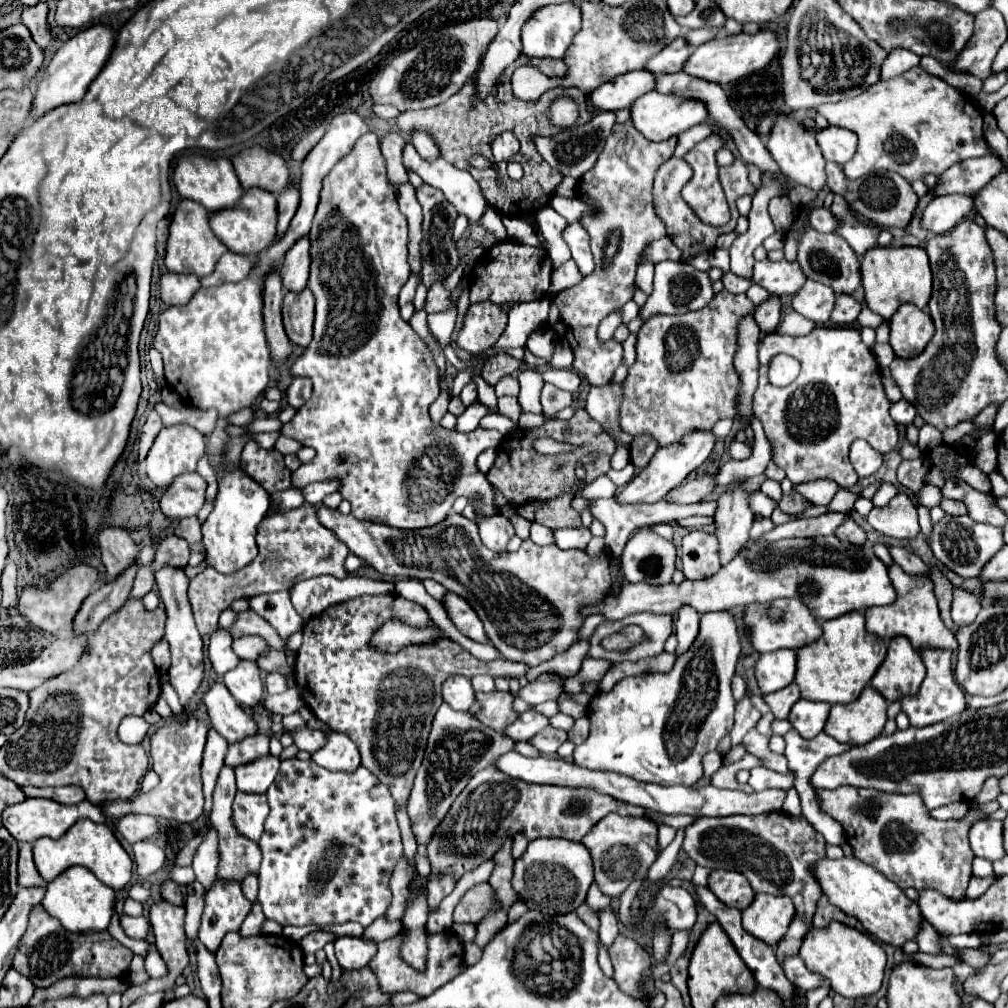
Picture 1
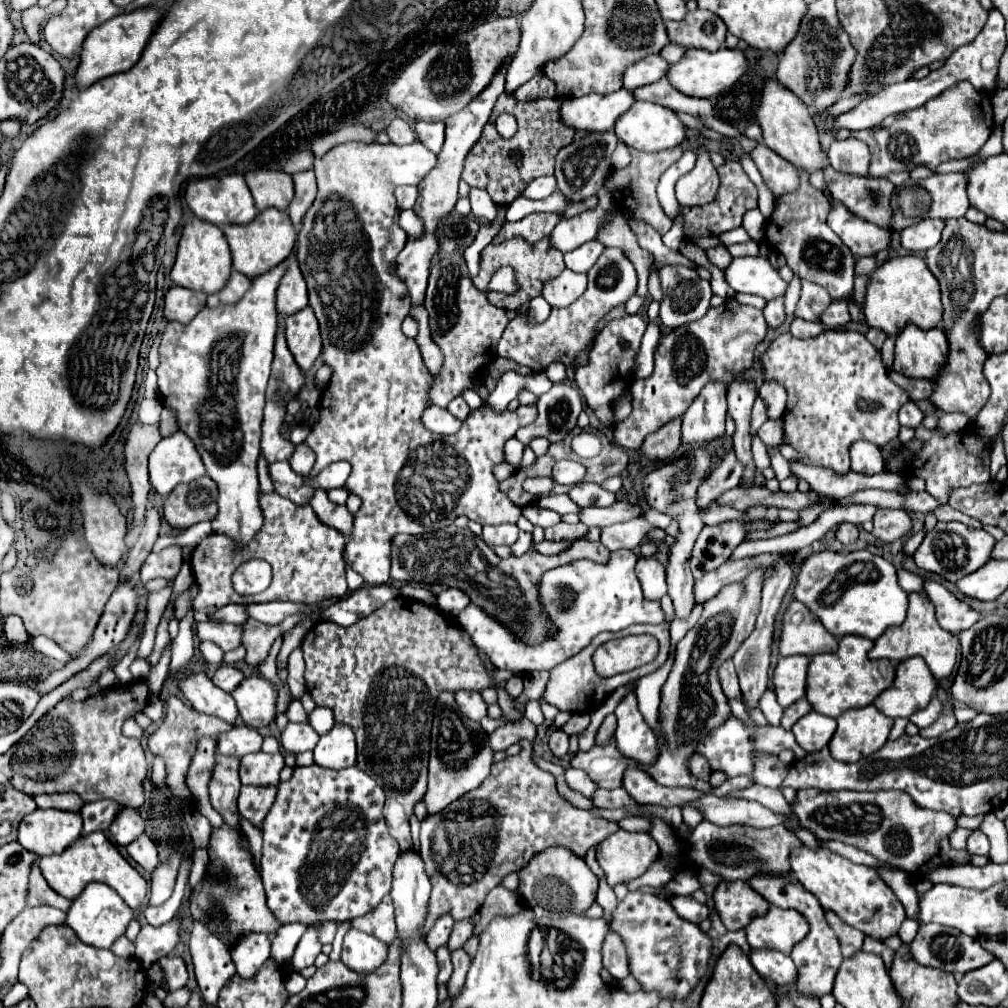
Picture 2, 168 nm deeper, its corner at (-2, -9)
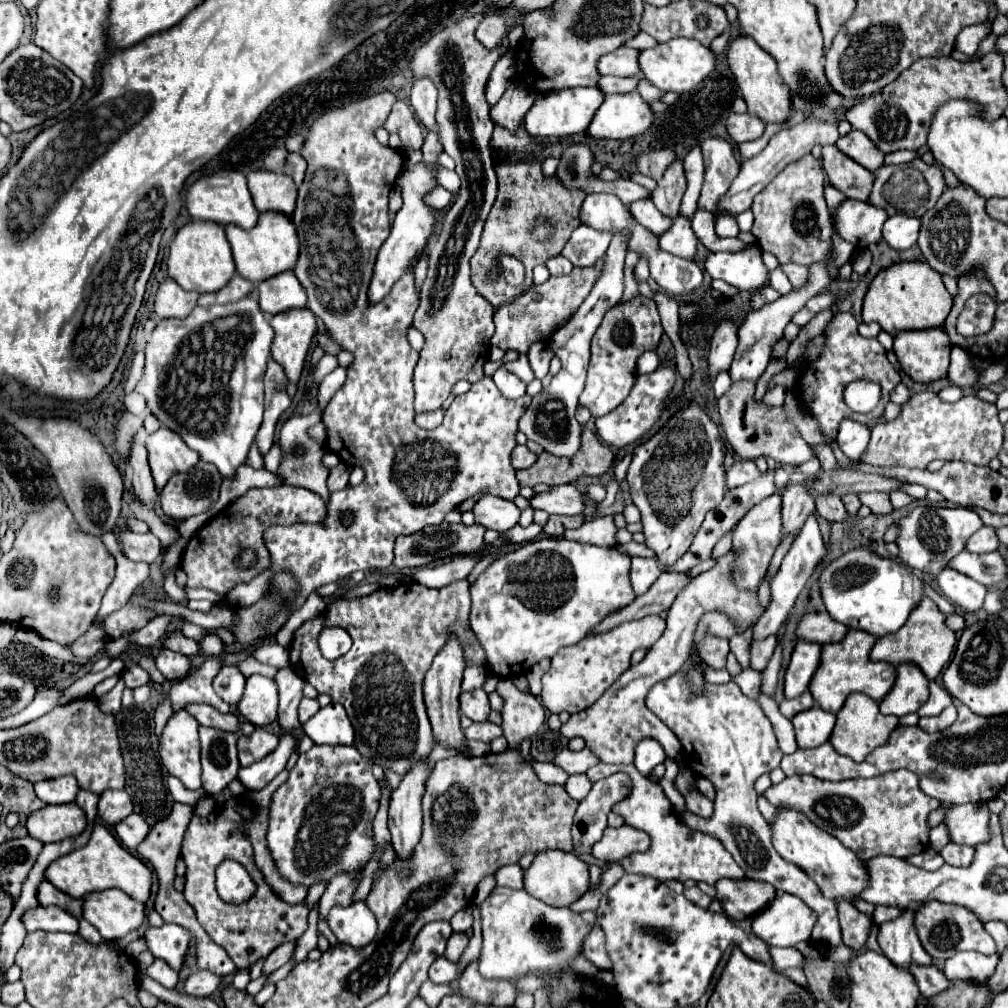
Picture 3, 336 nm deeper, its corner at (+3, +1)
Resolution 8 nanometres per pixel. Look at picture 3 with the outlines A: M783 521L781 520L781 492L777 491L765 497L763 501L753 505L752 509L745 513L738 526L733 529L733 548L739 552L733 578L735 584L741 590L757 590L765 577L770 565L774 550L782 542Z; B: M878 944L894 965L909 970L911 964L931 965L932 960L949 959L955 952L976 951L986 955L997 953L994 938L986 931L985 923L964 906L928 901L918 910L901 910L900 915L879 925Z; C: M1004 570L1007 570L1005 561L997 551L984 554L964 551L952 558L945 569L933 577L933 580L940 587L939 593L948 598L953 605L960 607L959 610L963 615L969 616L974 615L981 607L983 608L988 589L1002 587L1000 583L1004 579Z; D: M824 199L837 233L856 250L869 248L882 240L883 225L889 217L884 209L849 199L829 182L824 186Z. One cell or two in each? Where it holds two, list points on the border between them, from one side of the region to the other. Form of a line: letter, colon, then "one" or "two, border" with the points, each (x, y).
A: one
B: two, border (916, 910), (914, 926), (917, 936), (923, 949), (932, 958)
C: two, border (945, 568), (951, 567), (984, 584), (988, 588)
D: two, border (847, 199), (836, 208), (834, 224)

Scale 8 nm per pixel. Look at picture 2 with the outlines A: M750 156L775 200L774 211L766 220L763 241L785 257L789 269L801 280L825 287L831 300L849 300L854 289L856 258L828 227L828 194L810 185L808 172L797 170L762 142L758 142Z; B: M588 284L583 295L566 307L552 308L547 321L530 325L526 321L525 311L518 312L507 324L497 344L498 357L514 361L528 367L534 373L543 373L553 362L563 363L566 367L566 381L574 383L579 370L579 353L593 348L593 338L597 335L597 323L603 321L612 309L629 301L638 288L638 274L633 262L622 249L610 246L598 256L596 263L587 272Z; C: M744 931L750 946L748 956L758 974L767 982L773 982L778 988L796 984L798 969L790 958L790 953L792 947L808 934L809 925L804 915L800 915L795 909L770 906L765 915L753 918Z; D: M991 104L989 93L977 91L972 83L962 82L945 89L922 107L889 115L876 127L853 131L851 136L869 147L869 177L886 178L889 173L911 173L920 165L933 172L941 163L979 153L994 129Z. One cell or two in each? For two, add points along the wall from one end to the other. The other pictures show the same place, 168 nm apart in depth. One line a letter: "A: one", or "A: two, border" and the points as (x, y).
A: two, border (798, 170), (798, 187), (793, 191), (782, 194), (775, 200)
B: one
C: two, border (750, 950), (770, 948), (789, 955)
D: one

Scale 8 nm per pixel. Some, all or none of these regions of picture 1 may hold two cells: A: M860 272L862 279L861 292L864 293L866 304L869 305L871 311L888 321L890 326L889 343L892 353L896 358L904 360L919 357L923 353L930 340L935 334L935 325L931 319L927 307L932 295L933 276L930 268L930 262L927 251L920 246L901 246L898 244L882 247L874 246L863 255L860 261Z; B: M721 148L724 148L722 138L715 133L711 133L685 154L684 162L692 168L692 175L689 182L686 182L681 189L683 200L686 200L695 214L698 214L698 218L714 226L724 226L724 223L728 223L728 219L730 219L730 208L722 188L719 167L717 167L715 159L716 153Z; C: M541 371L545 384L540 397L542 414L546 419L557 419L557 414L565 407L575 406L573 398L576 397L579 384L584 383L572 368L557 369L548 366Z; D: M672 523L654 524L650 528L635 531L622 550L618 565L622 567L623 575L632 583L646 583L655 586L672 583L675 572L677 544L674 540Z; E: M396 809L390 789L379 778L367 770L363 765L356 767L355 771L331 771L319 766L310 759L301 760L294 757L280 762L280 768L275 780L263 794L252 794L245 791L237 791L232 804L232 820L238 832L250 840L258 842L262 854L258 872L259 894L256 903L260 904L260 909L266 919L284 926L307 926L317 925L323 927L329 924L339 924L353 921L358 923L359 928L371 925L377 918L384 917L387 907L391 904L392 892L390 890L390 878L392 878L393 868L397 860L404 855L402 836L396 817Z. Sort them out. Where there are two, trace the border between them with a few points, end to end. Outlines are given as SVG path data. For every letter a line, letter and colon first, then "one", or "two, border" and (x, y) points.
A: two, border (926, 309), (920, 309), (916, 305), (906, 302), (892, 314), (888, 321)
B: one
C: two, border (545, 384), (550, 382), (575, 394)
D: two, border (647, 528), (660, 537), (673, 540)
E: two, border (266, 793), (269, 811), (264, 819), (258, 843)

